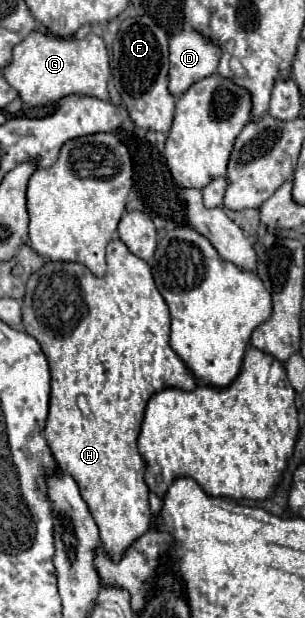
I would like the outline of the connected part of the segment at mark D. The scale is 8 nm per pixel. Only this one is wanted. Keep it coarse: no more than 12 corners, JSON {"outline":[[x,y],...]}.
{"outline":[[185,29],[169,39],[169,93],[217,71],[219,47]]}

